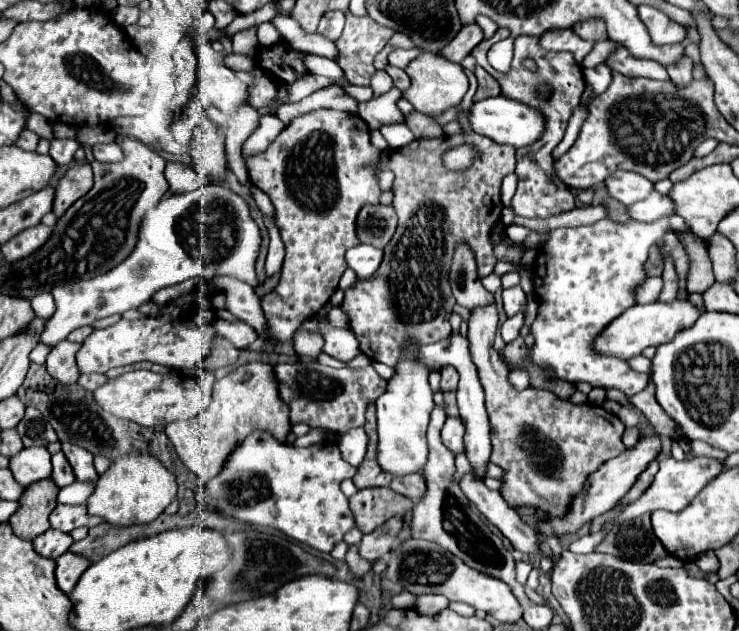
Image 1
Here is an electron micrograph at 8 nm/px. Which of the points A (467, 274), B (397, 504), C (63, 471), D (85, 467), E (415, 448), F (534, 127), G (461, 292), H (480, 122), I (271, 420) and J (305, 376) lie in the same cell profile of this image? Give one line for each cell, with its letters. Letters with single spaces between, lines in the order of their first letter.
A G
B
C
D
E
F H
I
J

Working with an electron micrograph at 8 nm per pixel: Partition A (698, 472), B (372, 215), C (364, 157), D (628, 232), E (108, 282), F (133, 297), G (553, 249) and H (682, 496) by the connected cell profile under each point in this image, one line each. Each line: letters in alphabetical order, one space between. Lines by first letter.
A H
B
C
D G
E F

